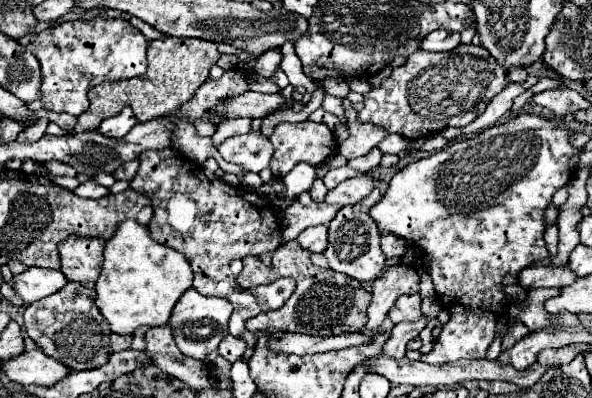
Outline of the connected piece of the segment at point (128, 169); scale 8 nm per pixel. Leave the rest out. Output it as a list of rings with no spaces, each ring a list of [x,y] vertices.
[[[132,160],[132,162],[124,162],[120,168],[116,168],[116,172],[112,172],[112,176],[114,176],[116,180],[126,180],[126,182],[130,182],[130,180],[134,178],[136,170],[138,170],[138,160]]]

